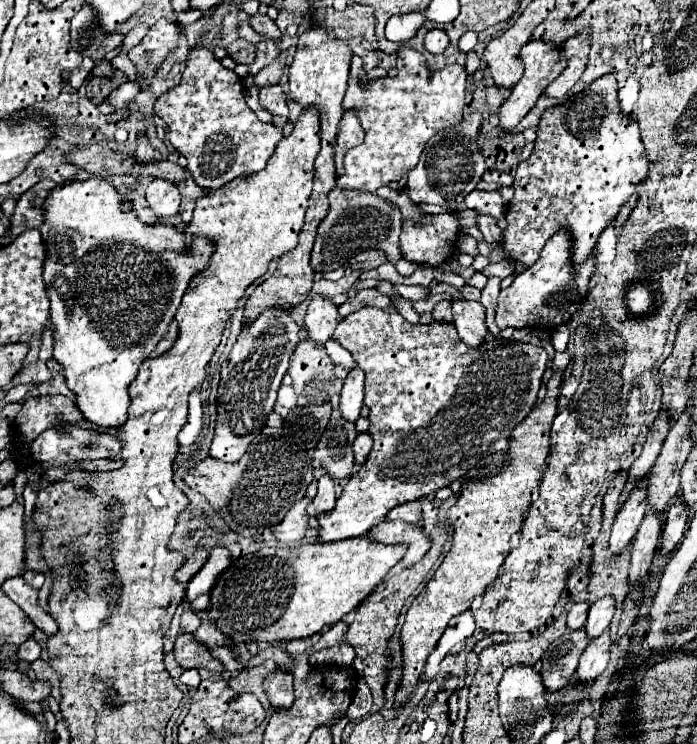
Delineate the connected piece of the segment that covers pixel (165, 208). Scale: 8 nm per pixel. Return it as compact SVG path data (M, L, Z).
M156 178L146 188L146 200L158 218L170 218L170 216L176 216L178 212L180 192L176 184Z

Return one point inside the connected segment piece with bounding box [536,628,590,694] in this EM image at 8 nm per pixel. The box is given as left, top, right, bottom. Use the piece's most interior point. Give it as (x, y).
(556, 667)

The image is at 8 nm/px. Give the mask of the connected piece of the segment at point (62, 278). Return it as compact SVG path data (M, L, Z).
M90 178L86 182L68 182L62 186L56 186L44 200L44 222L40 226L40 234L44 240L44 248L46 248L46 260L44 260L44 284L46 284L46 292L50 298L50 322L52 322L52 338L54 338L54 360L62 364L62 372L66 378L68 388L76 394L76 406L82 410L84 418L98 424L100 428L110 428L110 426L118 426L124 424L126 410L130 406L130 398L128 398L128 386L130 382L136 378L138 374L138 366L150 356L150 352L156 348L158 340L164 336L170 320L176 314L176 308L180 306L180 300L188 288L190 278L204 270L208 266L208 258L214 250L214 246L210 244L210 240L204 238L196 238L188 244L188 252L180 252L186 246L186 238L182 232L178 232L172 226L166 224L154 224L148 226L144 222L140 222L136 218L136 214L124 214L120 208L122 200L118 196L118 190L104 178Z

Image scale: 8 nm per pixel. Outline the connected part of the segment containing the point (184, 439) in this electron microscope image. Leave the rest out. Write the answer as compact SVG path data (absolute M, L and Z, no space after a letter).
M198 392L190 394L190 412L188 412L188 422L184 424L184 428L178 434L178 442L180 446L190 446L196 442L198 434L202 428L202 402Z

